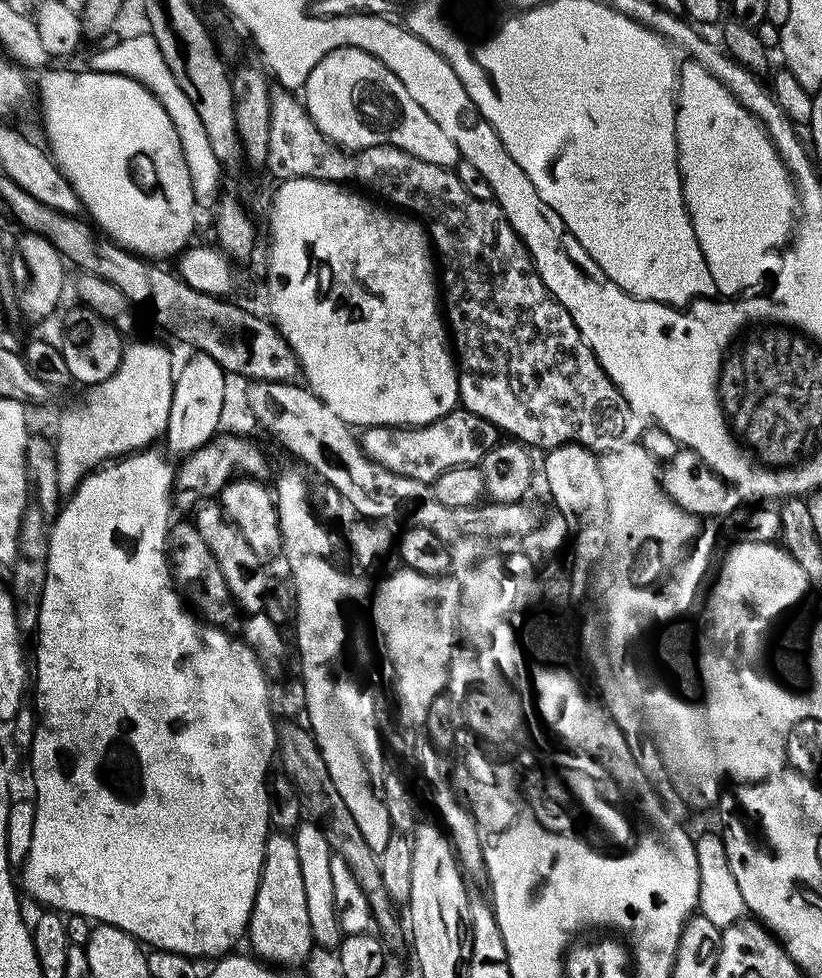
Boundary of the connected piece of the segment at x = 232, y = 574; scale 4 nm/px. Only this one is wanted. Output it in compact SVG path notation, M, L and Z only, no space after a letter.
M204 502L196 512L194 523L196 529L206 538L206 546L214 553L214 558L218 558L218 566L222 569L222 574L226 577L226 584L230 586L232 597L236 599L237 609L241 613L263 613L266 606L266 594L270 587L266 562L254 554L253 547L240 533L238 526L232 524L231 520L224 515L224 509L219 503Z

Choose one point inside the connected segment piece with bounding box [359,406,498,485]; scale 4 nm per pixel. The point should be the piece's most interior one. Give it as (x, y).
(424, 452)

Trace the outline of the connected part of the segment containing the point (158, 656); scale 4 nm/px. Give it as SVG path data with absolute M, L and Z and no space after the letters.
M149 446L149 447L147 447L147 448L145 448L145 449L143 449L143 450L141 450L141 451L139 451L139 452L133 452L133 453L131 453L131 454L129 454L129 455L127 455L127 456L125 456L125 457L123 457L123 458L117 458L117 459L115 459L115 460L113 460L113 461L111 461L111 462L108 462L108 463L105 463L105 464L104 464L104 465L103 465L103 466L101 466L101 467L99 467L99 468L97 468L97 469L96 469L96 471L94 471L94 472L89 472L89 473L88 473L88 475L87 475L87 476L85 476L85 477L84 477L84 481L83 481L83 482L82 482L82 483L80 483L80 484L77 484L77 486L76 486L76 489L74 489L74 491L73 491L73 492L72 492L72 493L70 493L70 495L69 495L69 496L68 496L68 497L67 497L67 499L65 499L65 500L64 500L64 501L63 501L63 504L62 504L62 507L61 507L61 508L60 508L60 510L59 510L59 512L58 512L58 513L57 513L57 515L56 515L56 517L55 517L55 519L54 519L54 521L53 521L53 522L52 522L52 523L51 523L51 534L50 534L50 538L49 538L49 556L48 556L48 569L47 569L47 570L46 570L46 580L45 580L45 582L44 582L44 590L43 590L43 592L42 592L42 598L41 598L41 599L40 599L40 610L39 610L39 622L38 622L38 624L37 624L37 628L36 628L36 630L35 630L35 633L34 633L34 639L36 639L36 704L35 704L35 703L34 703L34 712L35 712L35 715L36 715L36 716L37 716L37 717L38 717L38 719L37 719L37 721L36 721L36 731L35 731L35 732L33 732L33 733L32 733L32 742L31 742L31 745L30 745L30 751L32 751L32 784L33 784L33 786L34 786L34 787L36 787L36 796L35 796L35 795L34 795L34 803L35 803L35 805L36 805L36 813L35 813L35 814L34 814L34 838L30 838L30 850L29 850L29 851L28 851L28 856L27 856L27 857L26 857L26 858L25 858L25 860L24 860L24 862L23 862L23 865L22 865L22 871L24 871L24 888L25 888L25 890L26 890L26 891L28 891L28 892L29 892L29 894L30 894L30 895L32 895L32 896L33 896L33 898L34 898L34 899L36 899L36 900L37 900L37 902L38 902L38 903L40 903L40 904L44 904L44 905L40 905L40 906L43 906L43 907L44 907L44 908L45 908L45 909L48 909L48 910L55 910L55 911L57 911L57 912L59 912L59 913L61 913L61 914L67 914L67 915L82 915L82 916L84 916L84 917L85 917L85 919L87 919L87 920L89 920L89 921L91 921L91 922L95 922L95 923L96 923L96 924L109 924L109 925L110 925L110 926L114 926L114 927L115 927L115 928L120 928L120 929L122 929L122 930L123 930L123 931L124 931L124 932L125 932L125 933L126 933L126 934L130 934L130 935L131 935L131 936L132 936L132 938L133 938L133 940L135 940L135 941L137 941L137 942L139 942L139 943L140 943L140 944L141 944L141 945L144 945L144 946L147 946L147 947L148 947L148 948L149 948L149 949L154 949L154 948L161 948L161 949L162 949L162 950L170 950L170 951L171 951L171 952L173 952L173 953L174 953L174 954L184 954L184 955L186 955L186 956L190 956L190 957L193 957L193 958L201 958L201 957L200 957L200 956L212 956L212 957L211 957L211 958L219 958L219 957L221 957L221 956L223 956L223 955L225 955L225 954L228 954L228 953L231 953L231 952L232 952L232 951L233 951L233 949L235 949L235 948L232 948L232 947L234 947L234 946L235 946L235 944L236 944L236 939L238 939L238 938L239 938L239 936L240 936L240 939L241 939L241 937L243 937L243 936L244 936L244 935L245 935L245 933L247 933L247 931L248 931L248 919L249 919L249 918L250 918L250 914L251 914L251 913L252 913L252 907L253 907L253 906L254 906L254 898L255 898L255 897L256 897L256 890L257 890L257 888L258 888L258 882L259 882L259 881L260 881L260 875L261 875L261 874L262 874L262 866L263 866L263 865L264 865L264 843L266 843L266 841L268 841L268 837L269 837L269 835L270 835L270 825L269 825L269 822L268 822L268 782L269 782L269 779L270 779L270 771L269 771L269 772L268 772L268 767L270 767L270 766L271 766L271 764L272 764L272 767L273 767L273 764L274 764L274 753L275 753L275 752L276 752L276 733L277 733L277 731L278 731L278 724L277 724L277 721L275 721L275 722L274 722L274 721L272 721L272 704L271 704L271 702L270 702L270 701L268 701L268 679L270 679L270 676L269 676L269 673L268 673L268 672L267 672L267 671L266 671L266 669L265 669L265 663L264 663L264 662L263 662L263 660L261 660L261 659L260 659L260 656L259 656L259 654L258 654L258 653L257 653L257 652L256 652L256 651L255 651L255 649L253 649L253 648L252 648L252 647L251 647L251 645L249 645L249 644L248 644L248 643L245 643L245 642L244 642L244 640L243 640L243 639L240 639L240 638L237 638L237 637L236 637L236 636L235 636L235 638L236 638L236 640L235 640L235 638L234 638L234 637L232 637L232 636L227 636L227 634L226 634L226 633L224 633L224 632L227 632L227 631L225 631L225 629L224 629L224 628L223 628L223 627L220 627L220 626L217 626L217 625L215 625L215 624L210 624L210 623L207 623L207 622L205 622L205 621L204 621L204 620L203 620L203 619L201 619L201 617L200 617L200 616L199 616L199 615L197 615L197 613L196 613L196 612L195 612L195 611L193 611L193 609L192 609L192 608L191 608L191 607L189 607L189 605L188 605L188 604L187 604L187 603L186 603L186 600L185 600L185 597L184 597L184 596L183 596L183 595L182 595L182 593L181 593L181 591L180 591L180 589L179 589L179 587L178 587L178 585L177 585L177 583L176 583L176 581L175 581L175 579L174 579L174 577L173 577L173 574L172 574L172 565L171 565L171 563L170 563L170 529L171 529L171 527L172 527L172 525L173 525L173 523L174 523L174 517L172 517L172 492L173 492L173 493L174 493L174 488L173 488L173 484L174 484L174 481L175 481L175 479L176 479L176 468L175 468L175 467L174 467L174 464L171 464L171 462L170 462L170 461L168 461L168 460L167 460L167 458L166 458L166 457L164 457L164 456L163 456L163 454L162 454L162 453L160 453L160 452L155 452L155 451L156 451L156 450L157 450L157 449L156 449L156 448L155 448L155 447L152 447L152 446Z

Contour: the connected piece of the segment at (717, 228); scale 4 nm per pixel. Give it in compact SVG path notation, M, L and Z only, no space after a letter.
M691 58L685 59L678 68L678 91L676 93L676 153L680 163L680 181L684 187L684 205L688 207L688 217L692 220L694 234L698 238L698 246L702 246L702 258L706 258L706 266L710 266L710 278L714 278L714 286L717 293L724 298L735 298L747 293L760 280L760 259L768 256L772 251L783 249L789 243L794 231L794 221L798 216L798 201L796 199L796 187L792 184L784 164L778 158L774 146L768 135L764 133L764 127L755 120L745 108L735 100L722 82Z

